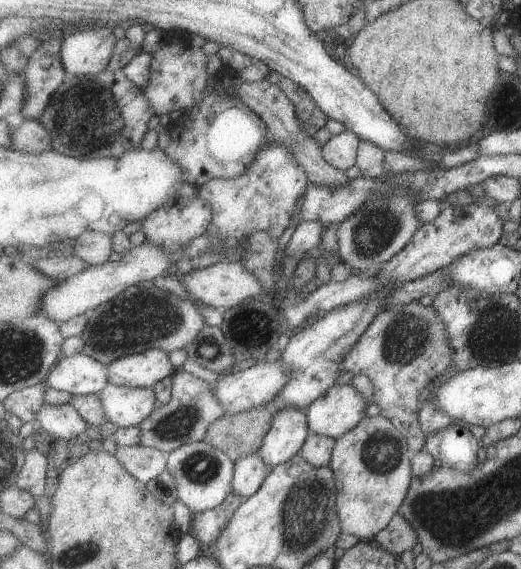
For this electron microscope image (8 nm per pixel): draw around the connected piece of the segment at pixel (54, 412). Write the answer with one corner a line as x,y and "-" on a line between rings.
46,403
39,413
36,426
44,428
54,437
70,441
86,436
90,424
73,405

